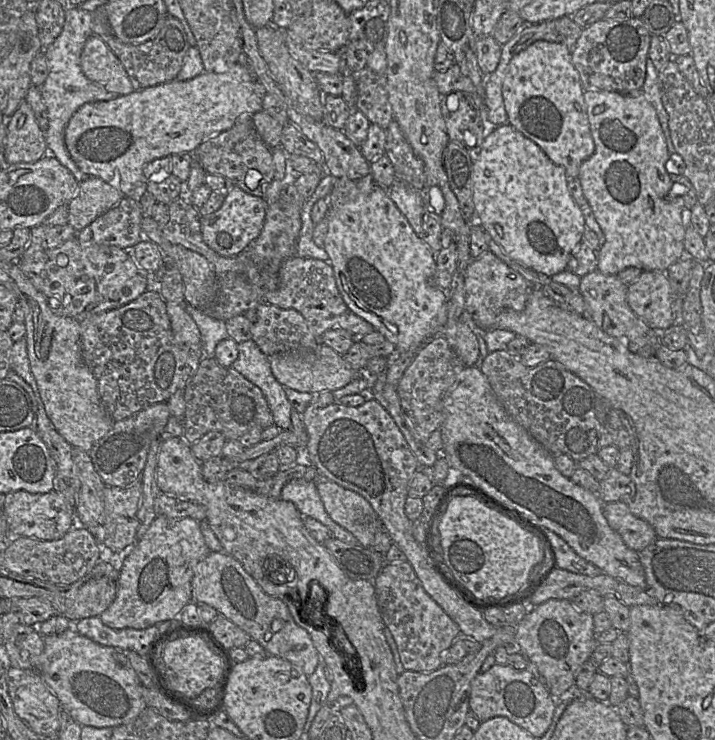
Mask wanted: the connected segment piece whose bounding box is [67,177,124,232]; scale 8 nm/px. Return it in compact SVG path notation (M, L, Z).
M87 177L80 182L77 193L67 204L68 224L79 232L123 198L118 189L102 179Z

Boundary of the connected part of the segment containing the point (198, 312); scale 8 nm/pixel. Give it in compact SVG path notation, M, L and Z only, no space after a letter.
M186 301L182 305L199 328L203 357L214 358L216 345L221 340L228 338L225 321L209 316L205 311L191 306Z

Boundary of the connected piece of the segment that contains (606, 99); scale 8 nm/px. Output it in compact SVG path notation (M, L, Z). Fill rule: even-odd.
M584 90L584 100L595 151L581 164L578 179L605 236L605 242L597 252L596 270L606 275L617 275L628 267L666 271L684 251L686 227L682 222L683 198L667 200L674 182L665 167L670 154L656 110L643 92L622 94Z

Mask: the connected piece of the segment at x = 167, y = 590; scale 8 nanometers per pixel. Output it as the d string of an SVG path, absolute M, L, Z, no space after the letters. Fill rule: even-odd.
M158 515L145 535L125 553L119 571L116 597L99 615L100 619L113 629L145 629L178 617L184 607L192 601L192 580L196 566L210 552L200 528L200 521L189 517L169 518Z

